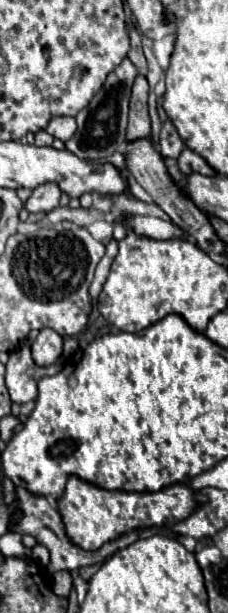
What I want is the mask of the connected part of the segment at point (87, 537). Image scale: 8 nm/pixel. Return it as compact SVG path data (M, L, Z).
M77 476L69 478L65 494L57 504L67 536L83 550L99 550L105 542L137 528L173 526L183 518L189 518L197 508L195 492L189 484L173 484L159 492L121 492L97 488L89 482L79 480Z

